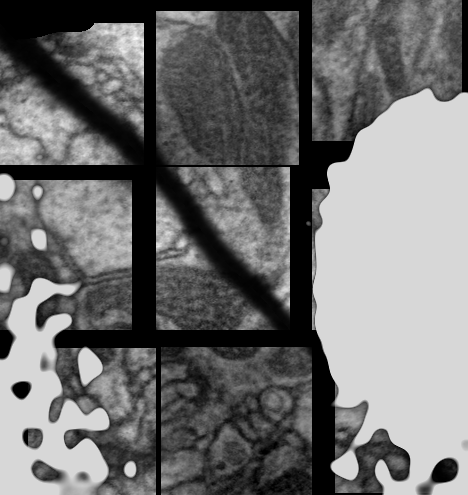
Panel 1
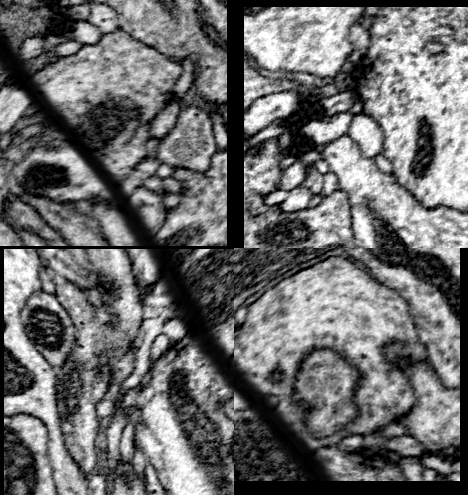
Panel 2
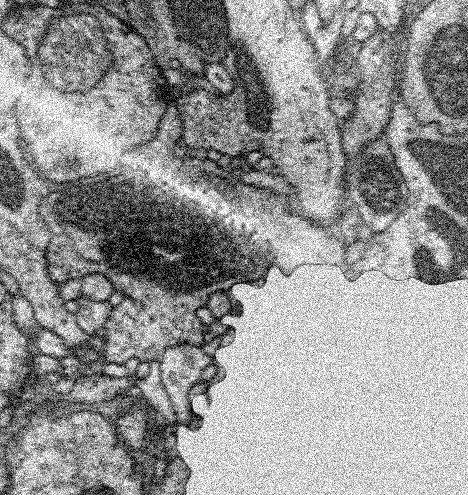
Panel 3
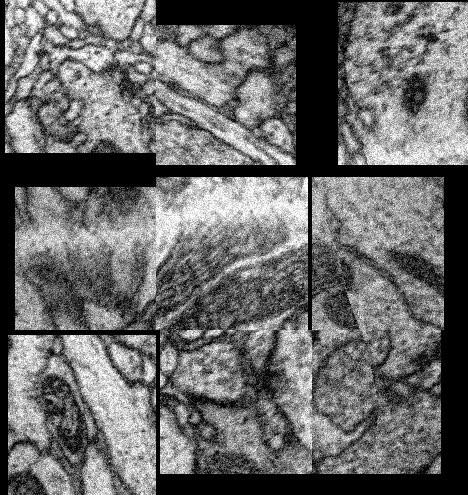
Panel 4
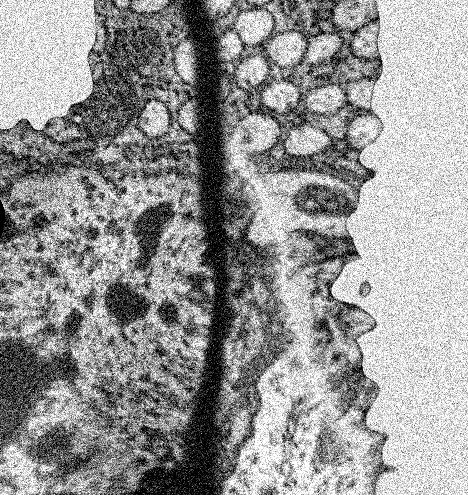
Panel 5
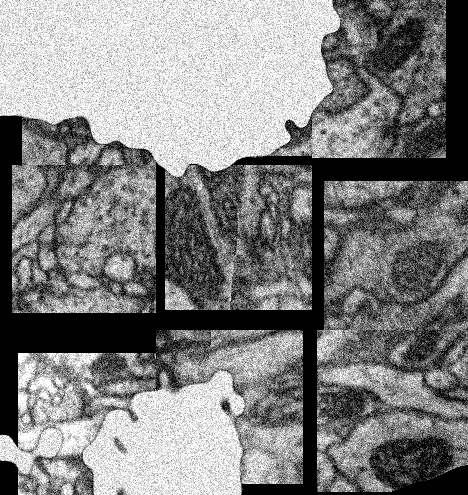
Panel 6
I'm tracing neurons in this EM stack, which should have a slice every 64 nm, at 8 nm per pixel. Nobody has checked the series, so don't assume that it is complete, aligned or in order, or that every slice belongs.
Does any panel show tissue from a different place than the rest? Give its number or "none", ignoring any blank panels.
5

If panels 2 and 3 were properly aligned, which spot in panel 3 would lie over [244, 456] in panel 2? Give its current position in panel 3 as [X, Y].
[205, 10]

